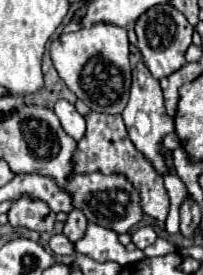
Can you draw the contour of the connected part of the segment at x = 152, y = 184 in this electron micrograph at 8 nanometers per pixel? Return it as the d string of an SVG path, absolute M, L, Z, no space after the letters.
M94 111L86 115L86 135L78 141L74 163L78 173L86 173L86 171L102 171L104 175L122 173L138 191L142 211L160 223L166 221L170 201L168 201L168 193L164 189L162 177L156 173L152 163L132 145L126 125L122 121L122 115L106 115L106 113L94 113Z

